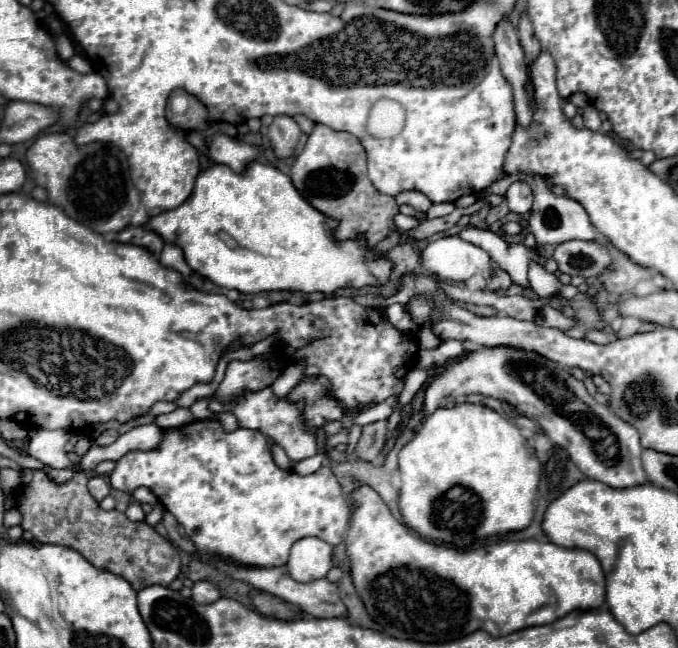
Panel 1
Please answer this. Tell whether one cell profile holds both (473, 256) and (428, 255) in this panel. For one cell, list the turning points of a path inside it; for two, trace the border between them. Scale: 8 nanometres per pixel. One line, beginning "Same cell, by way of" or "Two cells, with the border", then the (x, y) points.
Same cell, by way of (466, 249)

